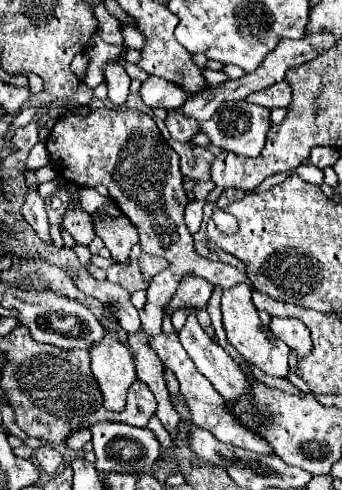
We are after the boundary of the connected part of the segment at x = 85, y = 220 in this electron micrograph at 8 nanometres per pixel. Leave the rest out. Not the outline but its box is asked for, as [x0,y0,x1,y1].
[63,203,95,245]

